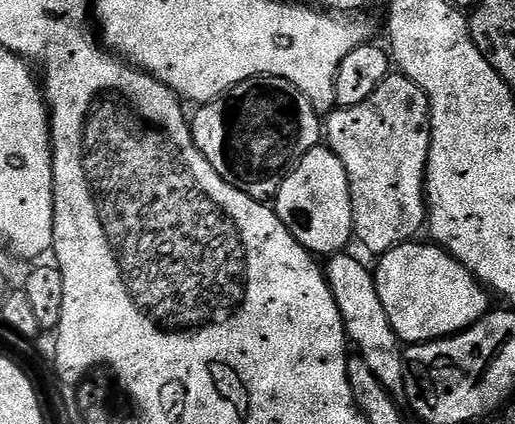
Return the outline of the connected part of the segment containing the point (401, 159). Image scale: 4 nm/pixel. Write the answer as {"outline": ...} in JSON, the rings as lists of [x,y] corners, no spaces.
{"outline":[[[390,72],[383,83],[363,103],[355,107],[334,108],[324,118],[323,137],[327,147],[343,163],[351,191],[353,231],[356,240],[369,253],[380,255],[397,245],[414,240],[417,232],[427,225],[427,198],[425,196],[425,168],[431,147],[431,115],[425,92],[400,72]]]}

